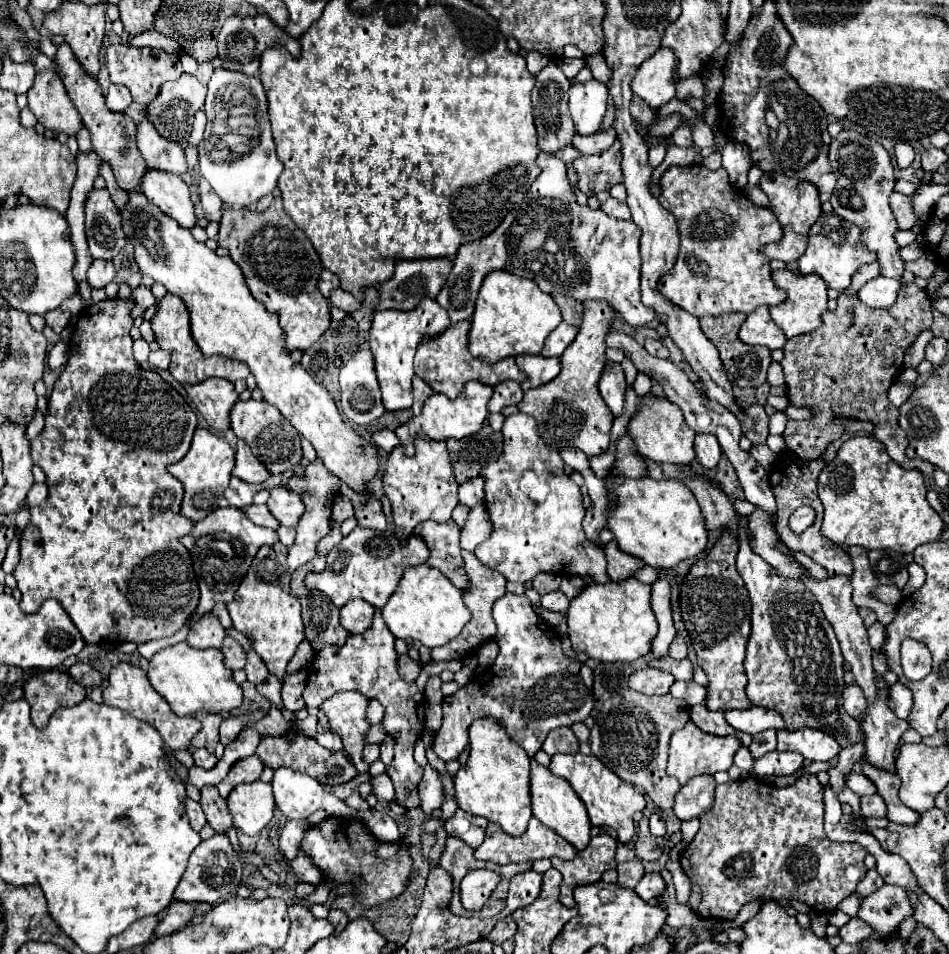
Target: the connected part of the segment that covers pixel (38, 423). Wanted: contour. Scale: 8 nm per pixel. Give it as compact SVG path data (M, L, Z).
M36 408L34 418L26 429L26 436L28 437L28 440L31 441L33 437L40 434L43 428L44 428L44 415L42 415Z

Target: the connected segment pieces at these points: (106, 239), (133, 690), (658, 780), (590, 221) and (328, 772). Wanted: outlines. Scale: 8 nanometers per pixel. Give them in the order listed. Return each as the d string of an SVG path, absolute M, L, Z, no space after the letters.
M92 189L86 209L86 239L94 259L114 259L126 245L122 219L108 189Z
M118 663L108 677L108 685L104 687L104 703L110 707L118 707L128 711L130 715L134 715L136 719L142 719L146 723L150 723L152 727L158 729L158 733L162 735L166 747L170 747L172 751L176 749L188 749L190 739L200 731L200 721L194 717L178 717L172 713L170 705L152 689L146 673L140 667L134 667L130 663Z
M624 689L620 695L610 697L590 729L590 747L592 753L612 769L622 781L640 787L654 805L670 809L674 805L674 795L680 789L680 783L674 777L666 775L668 761L668 743L670 735L676 729L682 729L690 719L690 707L684 701L672 695L648 697L632 689Z
M540 153L536 159L536 165L542 167L542 173L538 179L532 183L530 191L524 195L522 203L512 209L500 227L492 231L490 235L482 237L480 241L464 243L458 249L454 267L436 297L438 305L444 307L450 315L452 323L470 319L474 313L474 301L478 295L478 289L486 277L488 271L494 269L506 269L510 273L516 273L520 277L528 277L538 283L538 287L550 295L562 293L568 297L574 297L578 301L586 299L604 299L612 305L612 309L624 317L626 323L630 325L648 325L656 313L652 309L644 307L640 301L640 227L632 221L620 221L614 217L608 217L604 211L596 209L592 211L590 207L580 207L576 203L574 189L570 187L570 181L566 177L566 165L562 159L550 153Z
M288 731L286 735L278 735L278 737L262 737L258 747L256 747L256 757L260 757L260 761L266 765L266 767L290 767L294 771L300 771L300 773L306 773L310 777L314 777L316 781L320 781L320 785L324 787L334 787L334 785L344 785L348 781L352 781L358 771L356 767L352 765L352 761L348 759L348 755L344 751L328 751L324 749L322 745L316 743L316 739L312 737L306 737L306 735L300 735L296 731Z

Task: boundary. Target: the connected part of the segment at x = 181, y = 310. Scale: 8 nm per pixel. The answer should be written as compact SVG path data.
M168 293L164 299L160 299L160 311L152 319L152 329L154 329L158 345L172 353L170 373L182 385L186 385L186 383L196 385L196 383L202 383L210 377L222 377L222 379L228 379L228 381L236 381L236 379L246 379L250 375L248 365L244 365L242 361L232 361L230 357L220 357L220 355L204 357L200 353L198 345L192 341L190 321L188 321L188 307L180 301L180 297L176 297L172 293Z

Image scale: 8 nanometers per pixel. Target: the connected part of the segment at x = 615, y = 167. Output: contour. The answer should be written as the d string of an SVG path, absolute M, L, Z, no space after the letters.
M614 141L614 145L600 155L578 157L574 161L574 169L578 173L578 187L584 193L590 193L590 183L594 185L594 193L610 191L614 185L624 183L620 169L620 141Z

